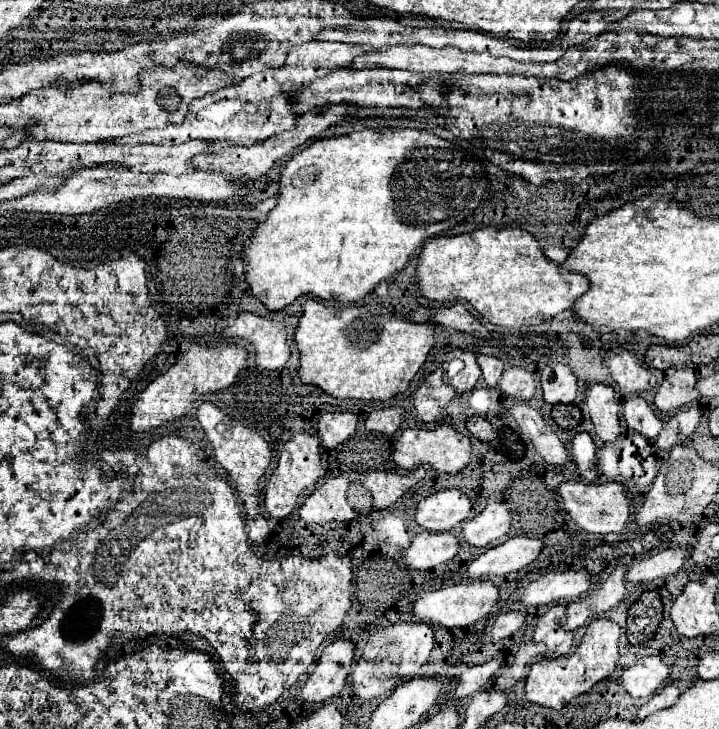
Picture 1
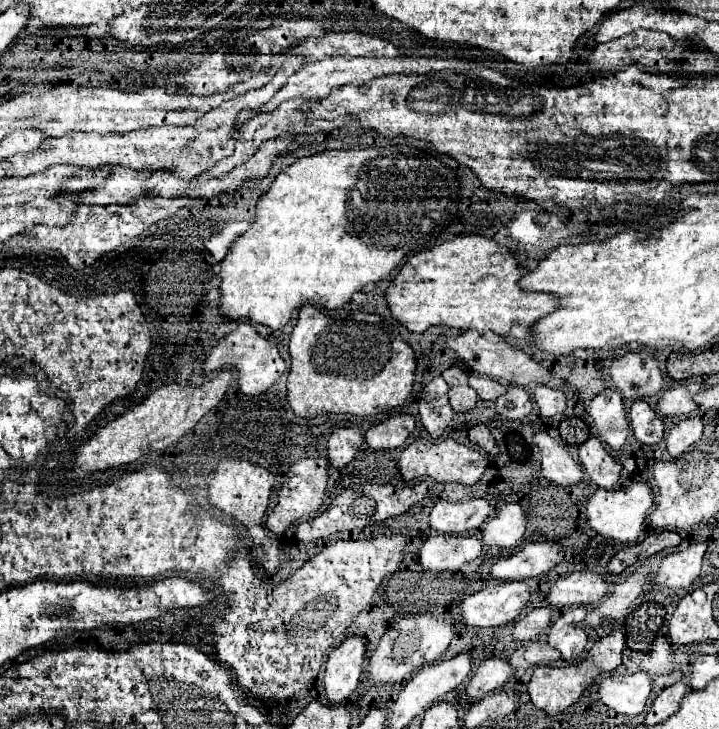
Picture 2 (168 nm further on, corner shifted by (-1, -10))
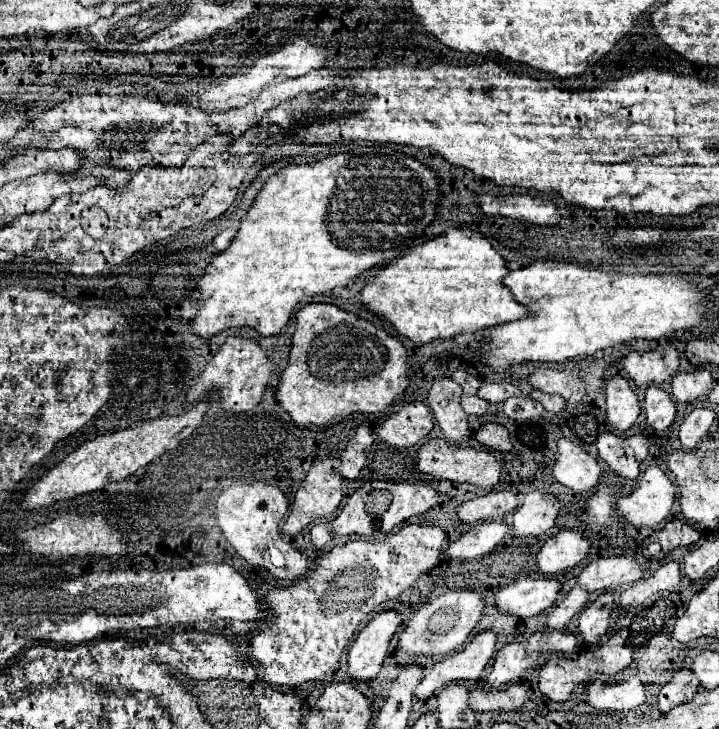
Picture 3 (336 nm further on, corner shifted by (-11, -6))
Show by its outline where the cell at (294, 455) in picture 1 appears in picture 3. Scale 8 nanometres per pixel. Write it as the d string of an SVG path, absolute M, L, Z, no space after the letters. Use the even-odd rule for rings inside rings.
M326 458L326 460L314 464L308 470L306 478L302 480L300 488L294 494L294 502L292 502L288 520L286 520L284 528L282 528L284 534L294 536L294 534L302 532L304 528L308 528L314 520L318 520L318 518L330 518L336 512L336 508L338 508L338 504L342 500L342 480L344 480L338 474L338 470L336 470L338 466L340 466L340 460L338 458Z

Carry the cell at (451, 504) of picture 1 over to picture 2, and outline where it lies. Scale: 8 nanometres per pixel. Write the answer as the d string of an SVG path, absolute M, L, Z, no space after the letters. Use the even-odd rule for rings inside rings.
M484 498L466 502L438 502L430 514L430 526L440 534L476 532L492 516L492 506Z

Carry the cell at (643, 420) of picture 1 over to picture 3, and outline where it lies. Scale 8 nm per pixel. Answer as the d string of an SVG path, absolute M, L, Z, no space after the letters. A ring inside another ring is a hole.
M650 386L646 390L644 398L644 410L646 410L646 420L652 426L652 430L662 432L668 430L674 422L676 416L676 404L672 402L670 394L658 386Z

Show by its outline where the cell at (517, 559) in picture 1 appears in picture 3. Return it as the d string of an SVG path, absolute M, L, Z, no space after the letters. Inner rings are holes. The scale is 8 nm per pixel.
M564 530L544 542L536 556L536 566L544 574L556 574L582 562L588 552L590 544L582 534L574 530Z

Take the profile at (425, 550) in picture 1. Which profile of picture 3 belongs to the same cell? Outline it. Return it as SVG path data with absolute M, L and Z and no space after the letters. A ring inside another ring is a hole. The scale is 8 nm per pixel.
M502 522L474 524L474 528L462 534L456 542L448 544L448 548L444 550L444 556L454 560L472 560L472 558L484 556L504 540L506 532L508 528Z

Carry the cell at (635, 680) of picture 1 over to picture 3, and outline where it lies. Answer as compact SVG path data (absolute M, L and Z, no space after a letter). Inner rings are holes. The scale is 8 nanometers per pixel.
M636 676L624 682L602 682L588 684L586 700L599 710L632 710L646 702L646 684Z

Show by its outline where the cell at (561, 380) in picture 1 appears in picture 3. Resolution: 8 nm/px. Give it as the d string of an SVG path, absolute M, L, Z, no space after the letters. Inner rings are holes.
M532 390L530 398L538 400L538 402L540 402L546 410L550 410L550 412L562 412L562 410L566 408L564 398L556 396L556 394L546 394L546 392L542 392L542 390Z

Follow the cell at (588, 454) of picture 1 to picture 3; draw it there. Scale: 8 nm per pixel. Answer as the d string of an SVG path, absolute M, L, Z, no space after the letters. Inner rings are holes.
M600 434L596 440L598 456L620 476L636 480L640 472L640 462L648 456L648 438L642 434L636 436L616 436Z

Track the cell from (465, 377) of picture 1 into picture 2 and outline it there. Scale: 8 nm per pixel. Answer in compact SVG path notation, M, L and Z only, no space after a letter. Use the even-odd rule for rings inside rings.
M460 380L458 386L450 386L450 406L454 412L468 412L476 406L478 396L474 394L474 390L470 390L466 380Z

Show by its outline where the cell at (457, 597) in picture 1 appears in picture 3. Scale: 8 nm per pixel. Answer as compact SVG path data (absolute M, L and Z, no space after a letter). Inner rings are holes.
M520 578L494 592L494 608L516 618L532 618L556 602L558 590L560 582L554 578Z

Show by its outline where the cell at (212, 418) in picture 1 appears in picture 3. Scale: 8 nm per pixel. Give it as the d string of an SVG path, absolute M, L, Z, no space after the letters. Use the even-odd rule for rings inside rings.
M236 480L218 496L216 508L218 508L218 524L222 532L236 548L236 552L242 558L246 558L248 564L266 568L272 576L286 580L294 580L308 570L306 558L290 544L284 544L282 540L278 522L288 512L288 500L278 486L266 484L262 480L252 480L252 482Z

